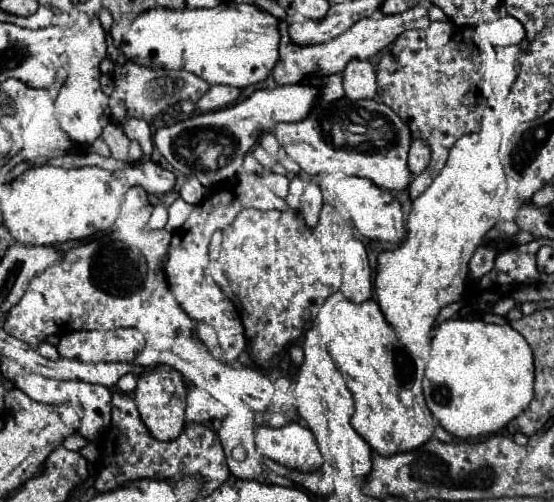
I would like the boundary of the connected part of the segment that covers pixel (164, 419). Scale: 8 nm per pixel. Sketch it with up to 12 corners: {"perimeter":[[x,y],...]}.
{"perimeter":[[149,367],[135,389],[141,421],[159,441],[185,429],[185,381]]}

